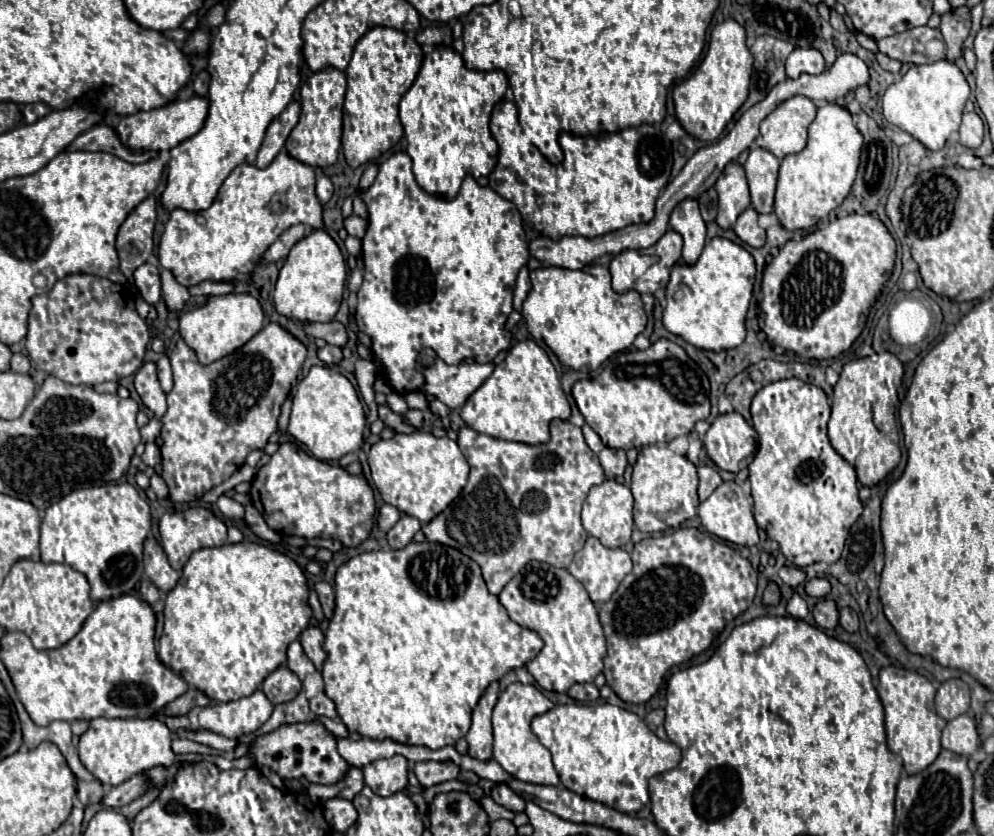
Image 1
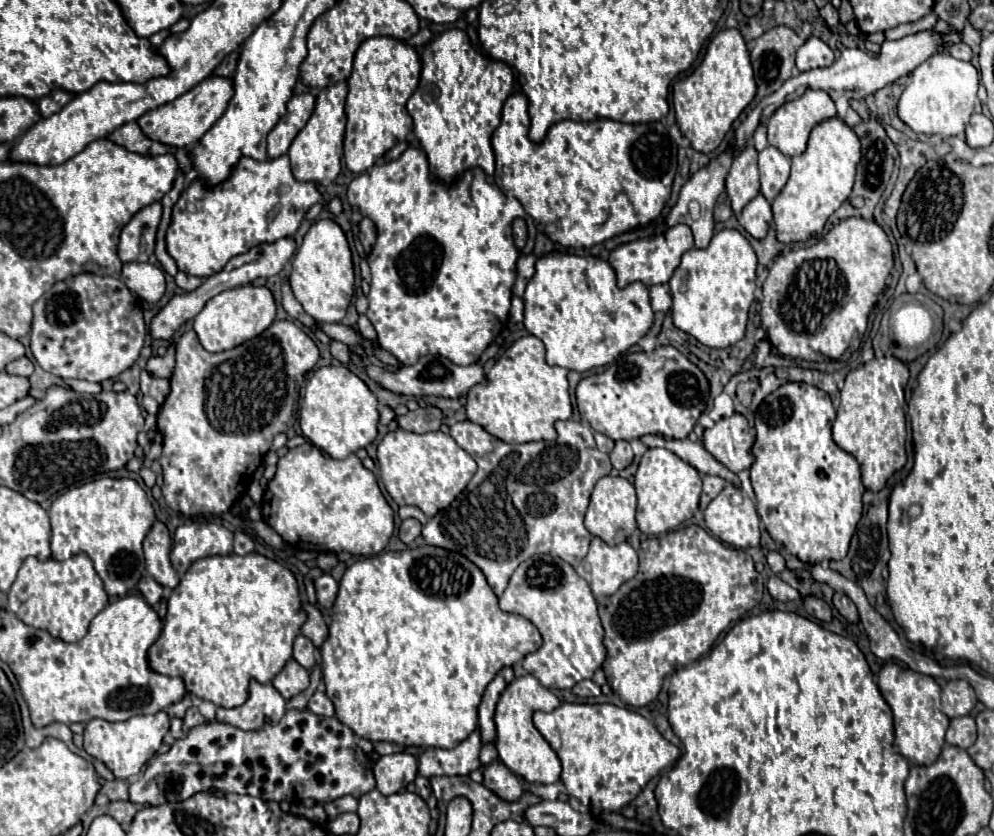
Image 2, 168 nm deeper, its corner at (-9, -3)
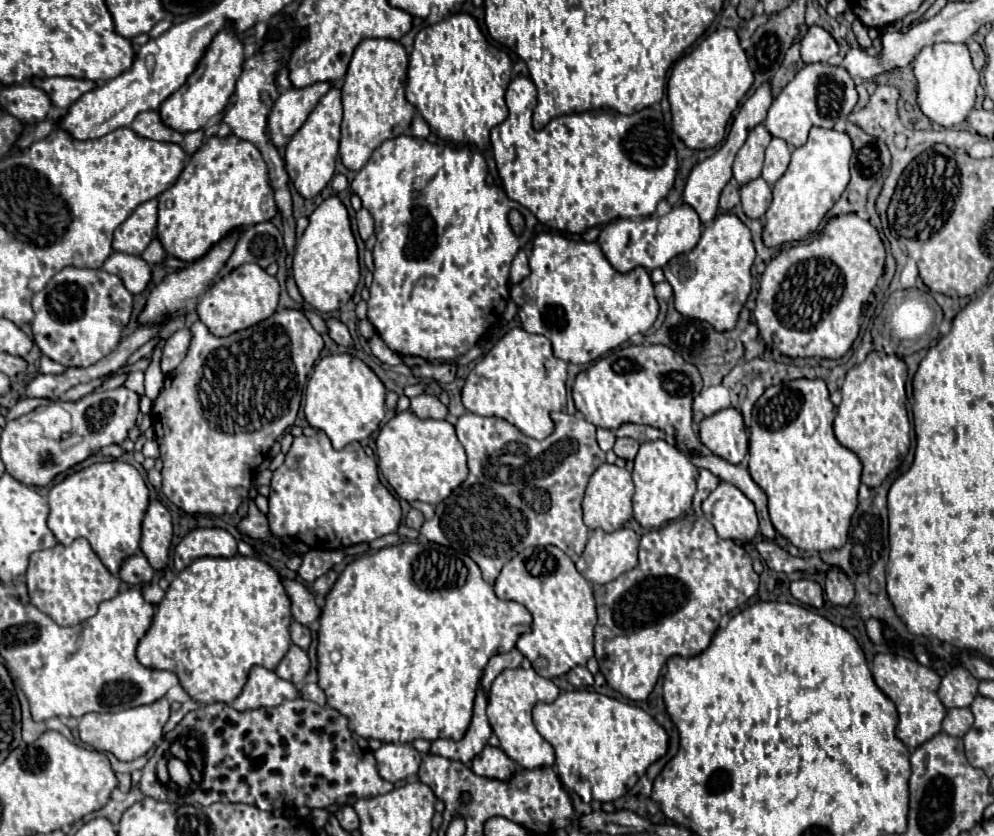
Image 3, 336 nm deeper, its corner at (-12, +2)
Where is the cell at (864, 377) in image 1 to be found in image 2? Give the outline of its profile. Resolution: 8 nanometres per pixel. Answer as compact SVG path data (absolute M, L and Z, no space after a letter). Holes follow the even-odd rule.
M894 356L880 357L849 371L845 387L841 389L841 405L833 423L833 441L857 459L863 485L873 493L881 491L887 479L903 469L907 462L904 388L909 377L905 363Z

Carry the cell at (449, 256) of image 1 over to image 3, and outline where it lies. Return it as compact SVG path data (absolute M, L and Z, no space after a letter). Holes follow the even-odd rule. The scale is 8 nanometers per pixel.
M398 136L392 138L388 142L382 142L372 158L368 160L368 164L356 174L354 182L352 182L352 190L362 198L362 206L372 214L374 224L376 224L376 246L374 246L374 282L370 288L370 298L368 298L368 320L372 322L372 326L376 328L376 332L380 334L380 338L386 342L386 346L400 354L400 356L422 356L422 358L430 358L430 360L456 360L458 356L466 354L472 346L476 346L476 342L486 334L486 330L502 318L502 312L506 308L506 302L510 298L508 294L508 274L510 274L510 262L516 256L516 252L532 238L534 226L536 226L536 218L530 210L526 210L524 206L520 206L518 202L510 200L504 190L496 188L496 186L488 186L486 184L486 160L480 152L474 152L474 148L470 146L450 146L450 144L432 144L424 138L416 138L416 136ZM512 208L520 208L524 220L526 220L526 228L522 236L516 236L508 224L508 212Z

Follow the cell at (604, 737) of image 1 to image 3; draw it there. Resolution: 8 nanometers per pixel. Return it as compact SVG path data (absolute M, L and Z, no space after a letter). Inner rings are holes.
M564 692L550 704L538 702L532 716L540 736L556 750L554 766L562 784L584 798L584 780L588 780L596 802L614 802L624 796L644 776L646 768L668 750L668 734L650 714L598 692Z

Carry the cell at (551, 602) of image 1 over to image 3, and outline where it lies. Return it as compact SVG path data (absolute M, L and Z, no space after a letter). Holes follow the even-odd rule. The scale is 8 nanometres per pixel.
M526 548L500 570L494 592L502 600L524 604L532 614L532 630L518 638L516 648L532 662L540 676L564 676L574 666L586 666L588 658L594 656L596 602L592 588L560 548Z

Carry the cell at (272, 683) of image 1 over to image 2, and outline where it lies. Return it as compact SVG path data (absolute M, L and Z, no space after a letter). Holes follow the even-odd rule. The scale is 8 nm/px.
M291 659L283 667L283 671L273 679L273 687L283 695L285 701L289 701L291 697L309 687L309 673L295 659Z

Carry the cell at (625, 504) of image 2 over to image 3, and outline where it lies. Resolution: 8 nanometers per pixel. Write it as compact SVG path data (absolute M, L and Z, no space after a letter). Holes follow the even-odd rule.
M600 464L596 472L590 476L590 482L586 486L586 496L582 500L582 512L584 512L584 524L594 530L602 528L606 532L614 532L622 528L622 524L632 516L632 494L634 494L634 482L626 468L618 468L616 464Z

